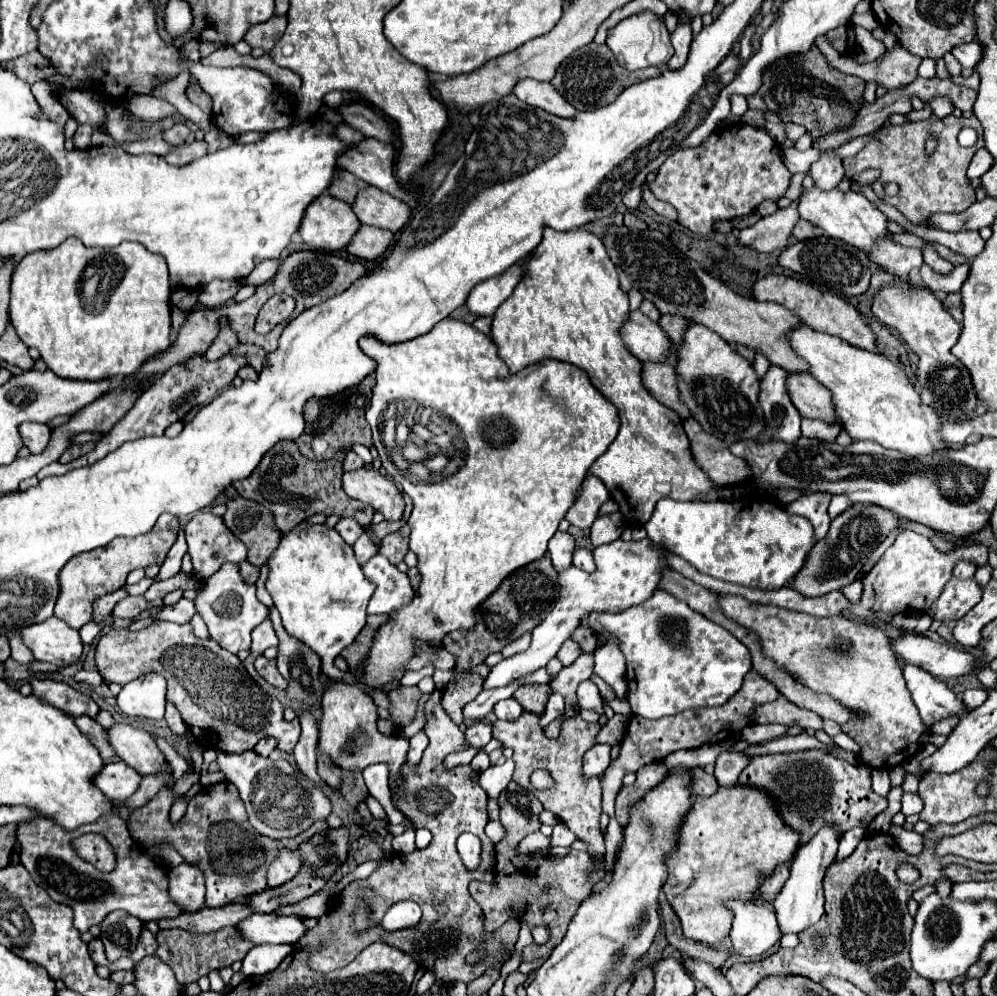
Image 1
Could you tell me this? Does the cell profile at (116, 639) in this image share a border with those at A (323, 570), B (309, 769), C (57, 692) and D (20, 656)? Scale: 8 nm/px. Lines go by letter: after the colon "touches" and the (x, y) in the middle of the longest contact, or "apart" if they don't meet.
A: apart
B: touches (299, 736)
C: apart
D: apart

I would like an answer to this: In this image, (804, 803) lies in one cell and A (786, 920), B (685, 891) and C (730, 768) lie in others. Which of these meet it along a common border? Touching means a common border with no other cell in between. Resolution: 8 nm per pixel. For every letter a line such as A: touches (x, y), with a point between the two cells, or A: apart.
A: touches (820, 827)
B: touches (776, 806)
C: touches (743, 770)

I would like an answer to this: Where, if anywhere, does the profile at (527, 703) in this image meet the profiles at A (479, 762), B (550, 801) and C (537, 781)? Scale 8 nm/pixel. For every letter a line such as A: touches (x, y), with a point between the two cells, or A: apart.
A: apart
B: touches (533, 711)
C: apart

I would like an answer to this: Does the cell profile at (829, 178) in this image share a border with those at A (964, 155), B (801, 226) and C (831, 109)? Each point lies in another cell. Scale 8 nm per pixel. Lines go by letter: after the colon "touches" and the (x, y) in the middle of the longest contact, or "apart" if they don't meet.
A: touches (843, 168)
B: apart
C: apart

